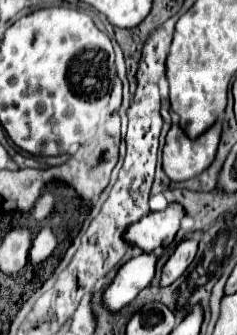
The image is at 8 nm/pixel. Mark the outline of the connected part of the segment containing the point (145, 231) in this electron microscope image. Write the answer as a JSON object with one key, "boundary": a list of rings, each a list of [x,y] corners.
{"boundary":[[[170,203],[164,211],[148,213],[138,223],[128,227],[126,239],[140,247],[142,251],[156,251],[164,249],[172,243],[174,235],[180,229],[180,221],[186,215],[184,207],[178,203]]]}

